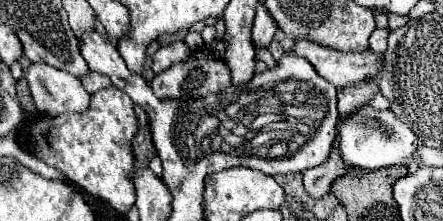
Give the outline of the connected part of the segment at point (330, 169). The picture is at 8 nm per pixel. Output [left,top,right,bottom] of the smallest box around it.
[303,147,357,197]

